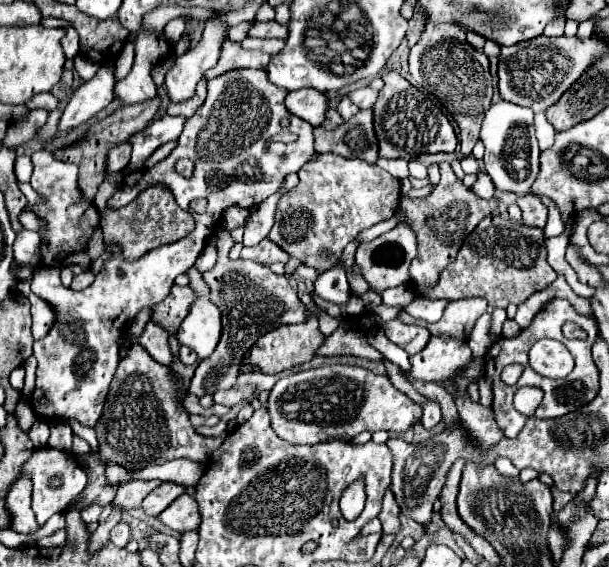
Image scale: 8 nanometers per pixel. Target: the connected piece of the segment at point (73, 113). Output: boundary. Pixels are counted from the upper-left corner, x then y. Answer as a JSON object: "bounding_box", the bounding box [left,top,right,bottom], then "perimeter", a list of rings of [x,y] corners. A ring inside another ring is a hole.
{"bounding_box":[59,64,115,134],"perimeter":[[[103,64],[97,74],[83,82],[71,96],[69,104],[63,110],[61,122],[59,122],[59,134],[65,134],[69,128],[75,128],[95,116],[99,110],[103,110],[113,98],[115,88],[115,64]]]}

